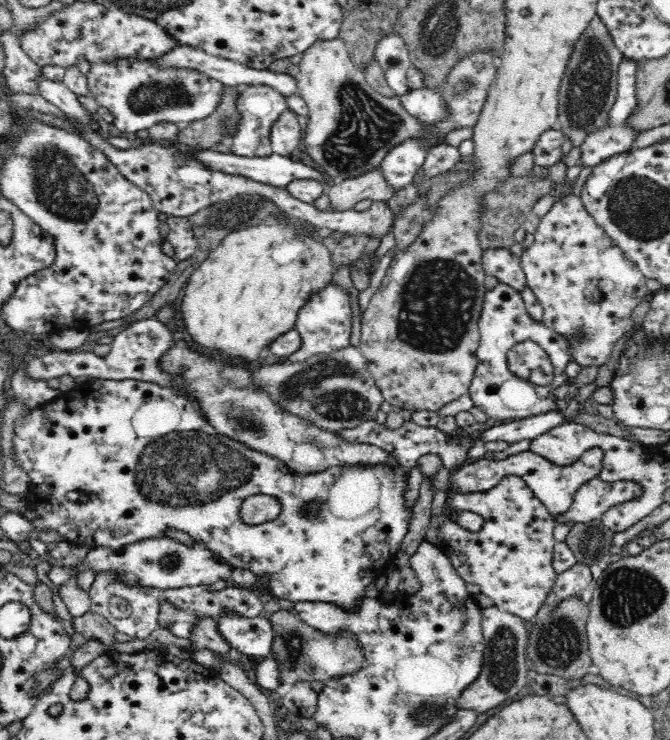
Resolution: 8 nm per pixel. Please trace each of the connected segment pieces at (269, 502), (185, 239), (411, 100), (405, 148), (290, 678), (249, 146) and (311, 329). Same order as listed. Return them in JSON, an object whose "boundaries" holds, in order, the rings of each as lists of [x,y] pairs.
{"boundaries":[[[[254,494],[244,500],[240,508],[240,519],[248,525],[262,524],[278,518],[282,503],[274,496]]],[[[169,216],[166,221],[169,228],[166,239],[174,247],[174,260],[190,258],[196,252],[197,243],[189,217]]],[[[423,87],[416,91],[409,90],[398,99],[406,111],[422,124],[434,124],[434,122],[442,122],[444,118],[448,118],[446,103],[436,89],[430,90]]],[[[408,139],[393,146],[378,167],[386,182],[398,191],[402,190],[402,186],[413,182],[414,175],[424,164],[426,155],[426,149],[420,145],[420,141]]],[[[284,609],[268,614],[267,619],[274,629],[272,655],[279,666],[281,684],[294,684],[302,680],[324,682],[330,678],[352,675],[368,666],[362,645],[350,631],[340,631],[335,635],[322,633]]],[[[245,86],[239,92],[236,101],[240,120],[236,134],[231,136],[232,146],[230,146],[230,153],[248,158],[264,158],[270,156],[273,153],[273,148],[270,144],[270,130],[272,130],[272,124],[278,120],[278,117],[284,111],[289,110],[286,101],[287,99],[283,94],[268,86]]],[[[334,282],[323,290],[317,291],[299,311],[295,330],[300,333],[301,350],[282,358],[278,364],[305,362],[317,355],[330,355],[340,350],[351,349],[352,306],[349,294]]]]}

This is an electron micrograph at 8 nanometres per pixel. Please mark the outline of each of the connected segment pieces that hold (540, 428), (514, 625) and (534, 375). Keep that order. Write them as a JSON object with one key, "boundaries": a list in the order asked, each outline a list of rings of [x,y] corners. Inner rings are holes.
{"boundaries":[[[[554,410],[544,412],[539,416],[496,424],[488,430],[480,432],[476,440],[484,442],[504,441],[507,443],[534,440],[566,422],[568,421],[565,421],[560,410]]],[[[496,605],[482,609],[481,627],[484,637],[482,670],[478,678],[455,700],[459,709],[473,710],[477,714],[496,708],[498,704],[516,696],[526,686],[528,678],[526,669],[528,623],[516,615],[500,610]]],[[[534,341],[516,344],[507,354],[507,366],[512,374],[537,386],[548,386],[554,378],[552,361]]]]}

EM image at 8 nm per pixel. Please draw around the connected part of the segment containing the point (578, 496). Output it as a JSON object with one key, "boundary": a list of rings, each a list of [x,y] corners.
{"boundary":[[[591,478],[576,490],[572,506],[562,514],[553,515],[556,524],[588,522],[601,519],[610,508],[642,494],[642,487],[633,480],[606,482]]]}

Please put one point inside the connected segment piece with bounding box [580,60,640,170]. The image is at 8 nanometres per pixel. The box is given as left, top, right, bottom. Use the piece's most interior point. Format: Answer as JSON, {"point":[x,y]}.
{"point":[617,136]}

